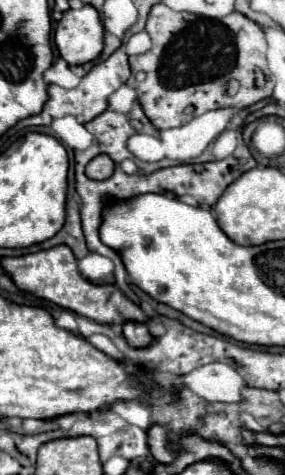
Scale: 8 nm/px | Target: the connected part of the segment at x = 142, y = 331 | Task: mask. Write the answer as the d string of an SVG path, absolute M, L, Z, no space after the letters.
M128 321L124 323L124 337L132 347L148 347L152 341L152 335L144 323Z

